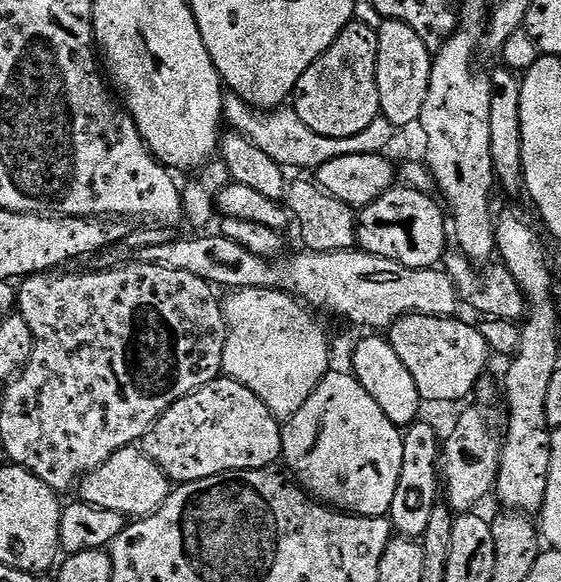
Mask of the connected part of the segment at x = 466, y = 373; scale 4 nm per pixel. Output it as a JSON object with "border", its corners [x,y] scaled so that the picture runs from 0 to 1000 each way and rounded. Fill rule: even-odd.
{"border":[[[731,538],[704,552],[692,567],[695,595],[713,610],[713,624],[727,631],[754,691],[824,689],[852,667],[866,625],[877,619],[870,589],[850,557],[836,558],[807,545],[765,545]]]}

